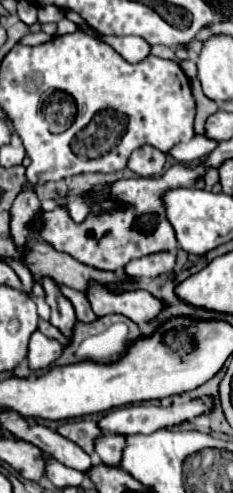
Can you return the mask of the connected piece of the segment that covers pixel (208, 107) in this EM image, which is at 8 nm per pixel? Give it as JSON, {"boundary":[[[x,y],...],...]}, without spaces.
{"boundary":[[[195,79],[195,81],[191,81],[191,89],[193,89],[193,97],[195,97],[195,103],[197,103],[195,131],[197,131],[197,133],[201,133],[201,131],[205,131],[205,129],[203,129],[203,125],[205,125],[205,119],[217,111],[217,103],[205,97],[205,93],[201,91],[201,83],[199,83],[197,79]]]}

